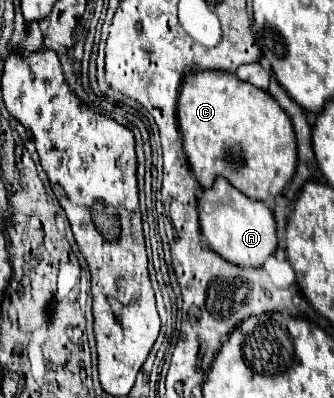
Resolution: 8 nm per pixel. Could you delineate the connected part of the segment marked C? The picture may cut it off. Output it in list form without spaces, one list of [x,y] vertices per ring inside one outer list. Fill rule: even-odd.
[[[198,71],[186,77],[178,95],[178,127],[190,169],[204,189],[210,189],[214,177],[220,175],[246,197],[266,201],[268,197],[276,197],[290,183],[296,171],[296,137],[288,115],[270,93],[240,81],[236,73]]]

